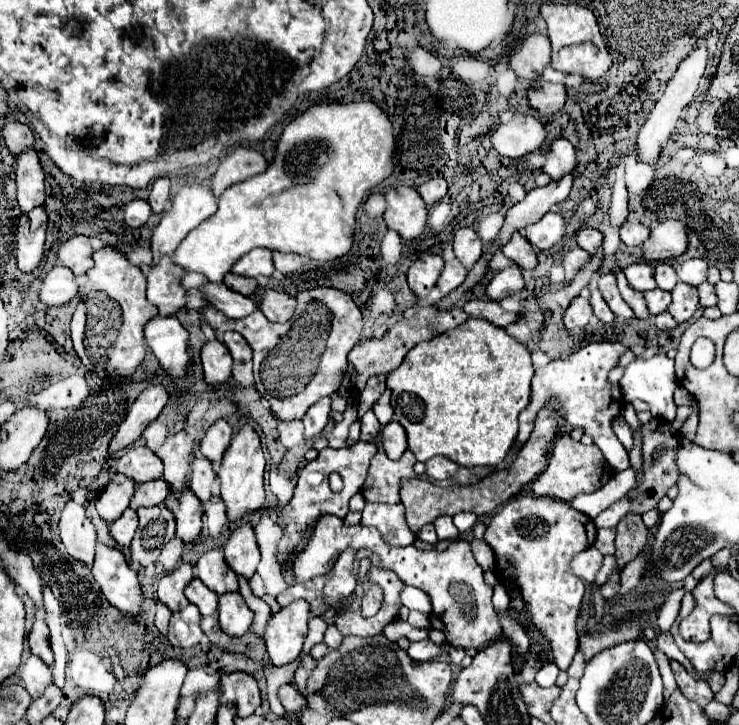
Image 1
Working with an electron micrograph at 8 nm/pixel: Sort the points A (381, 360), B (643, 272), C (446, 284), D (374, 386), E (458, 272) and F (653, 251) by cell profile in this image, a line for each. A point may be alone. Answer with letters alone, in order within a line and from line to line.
A
B
C E
D
F

